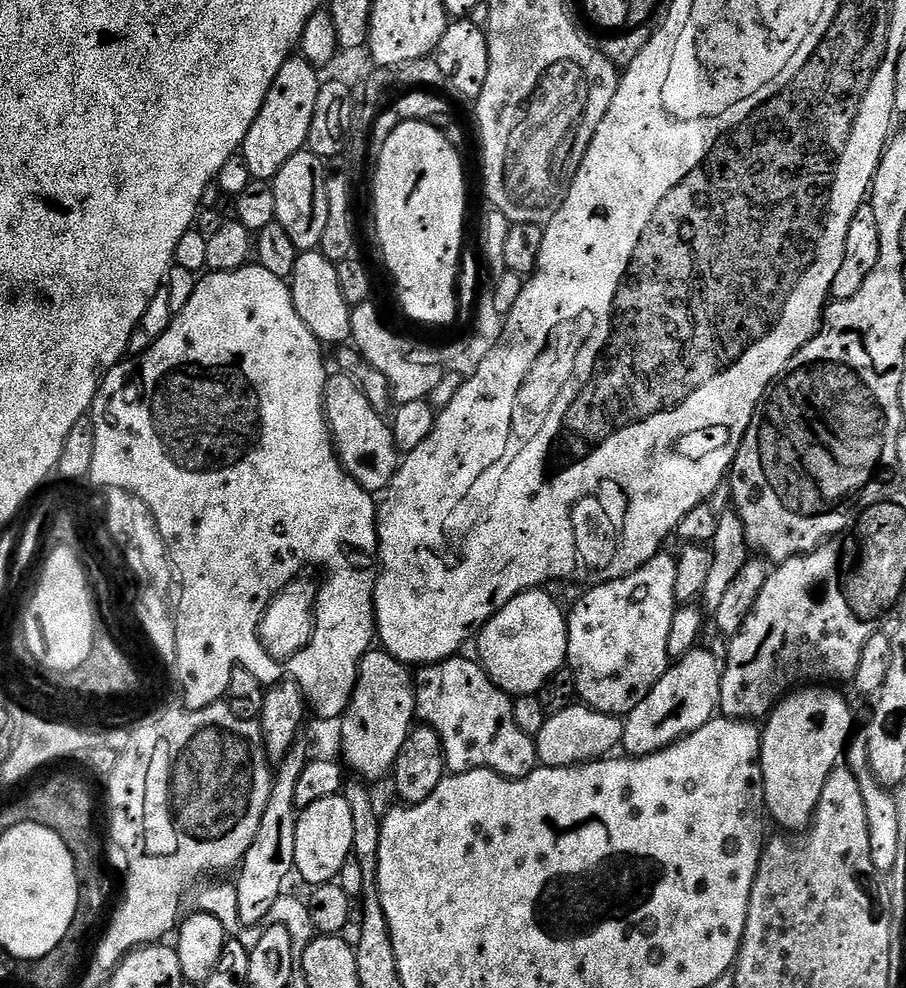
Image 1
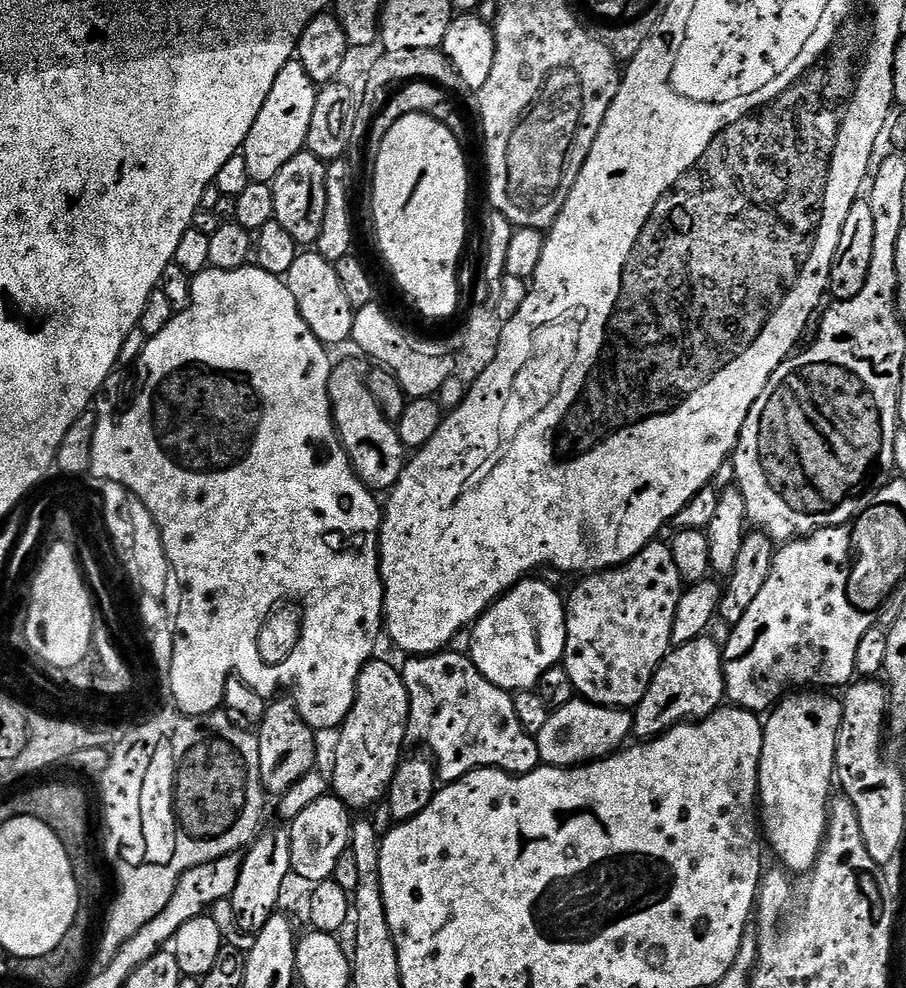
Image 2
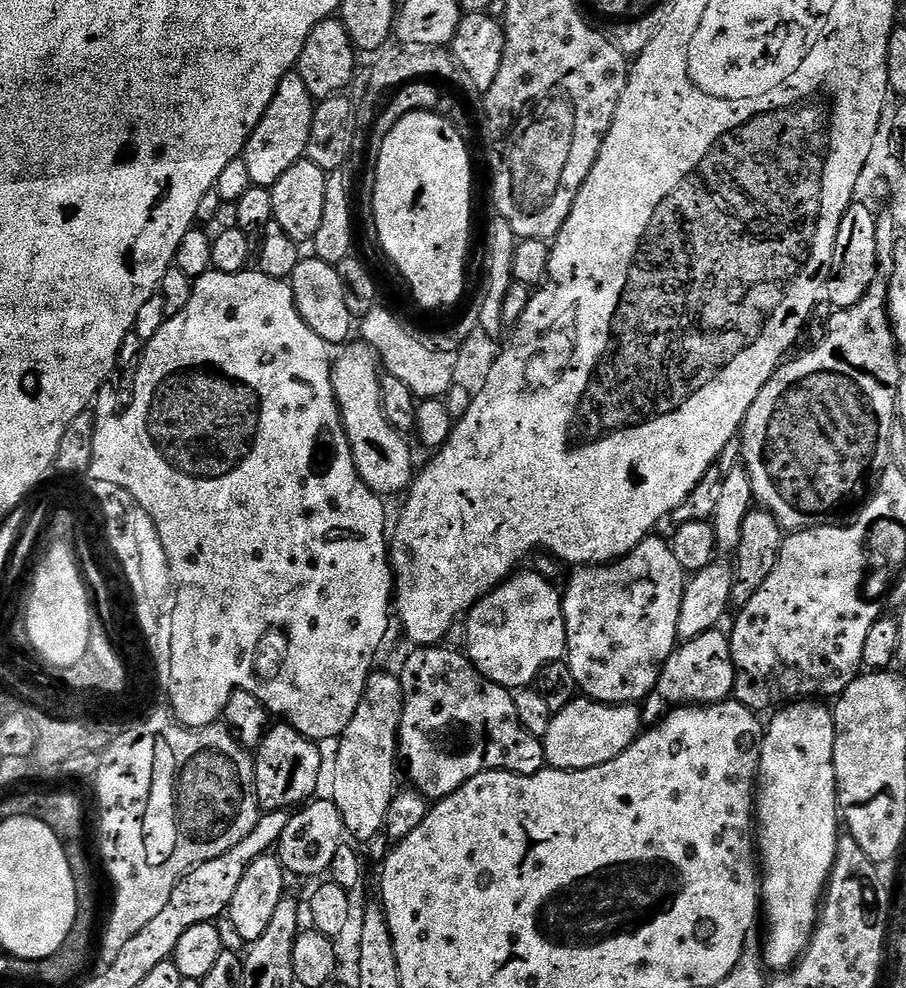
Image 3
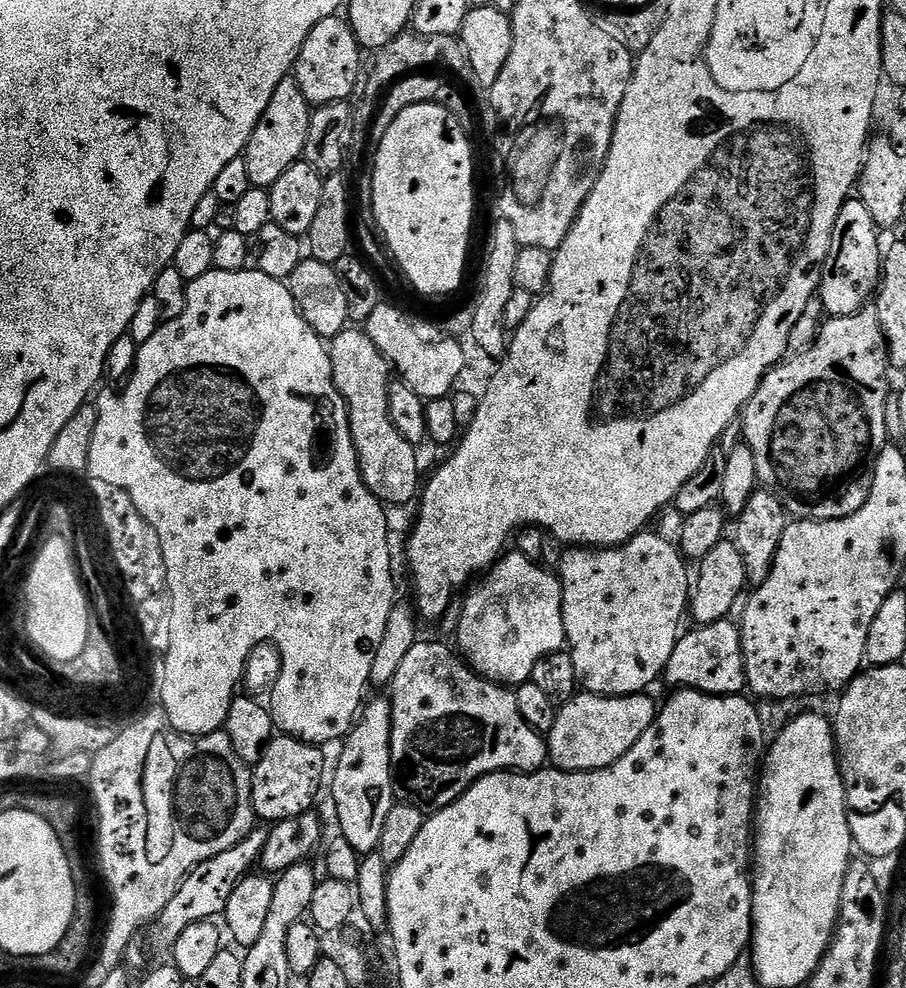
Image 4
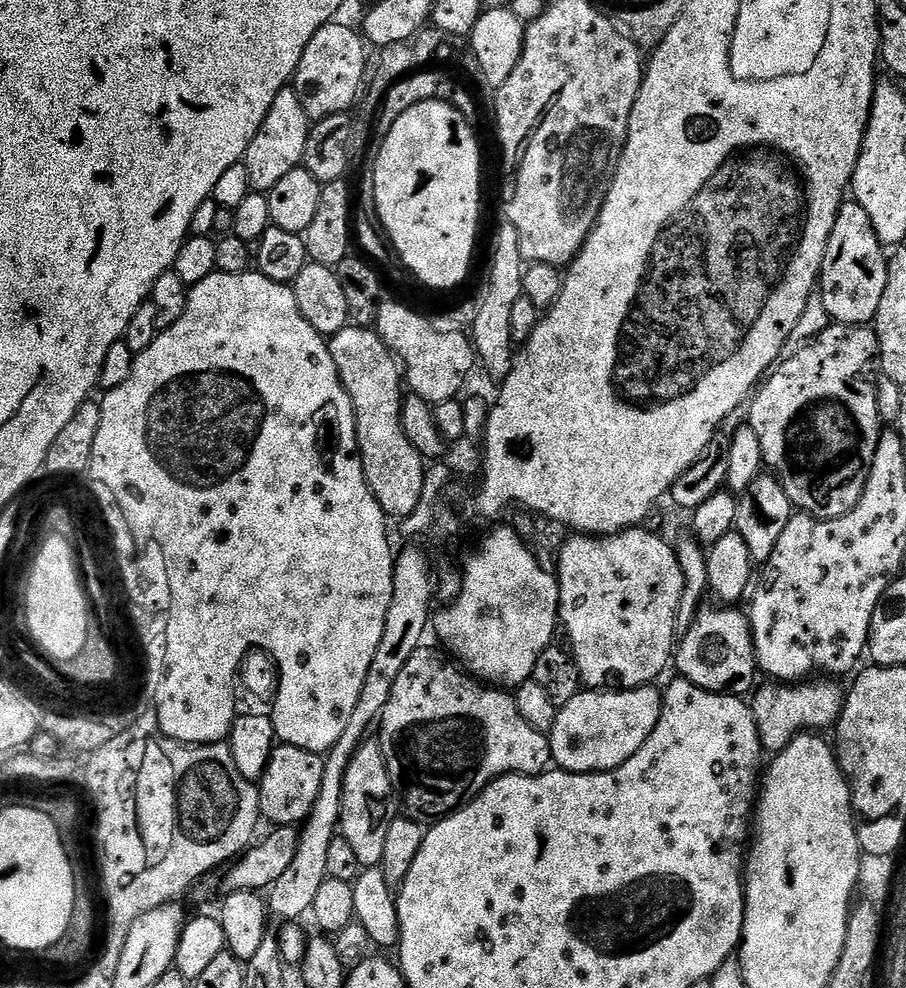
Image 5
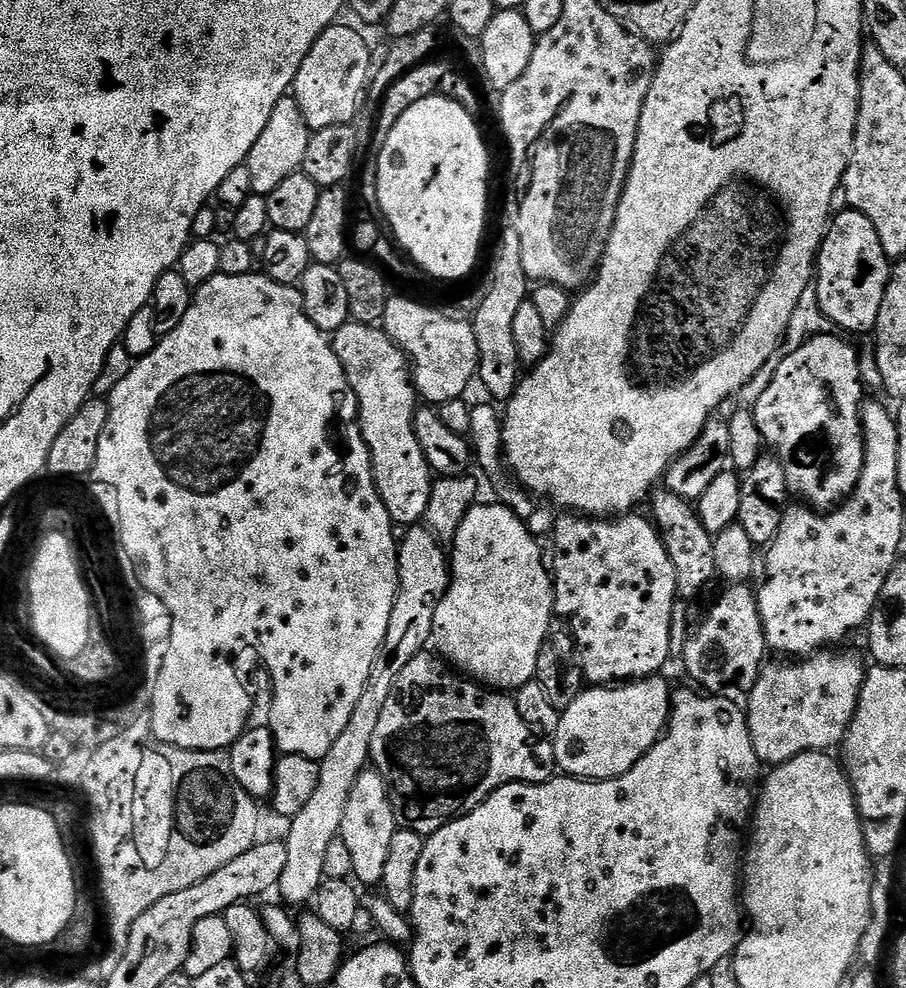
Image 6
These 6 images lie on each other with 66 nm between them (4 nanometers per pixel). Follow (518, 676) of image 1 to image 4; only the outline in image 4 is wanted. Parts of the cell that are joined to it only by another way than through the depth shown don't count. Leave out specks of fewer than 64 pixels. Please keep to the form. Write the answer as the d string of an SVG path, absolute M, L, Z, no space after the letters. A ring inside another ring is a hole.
M508 550L488 569L479 581L481 584L477 583L467 593L469 596L460 612L460 625L456 628L456 640L460 643L463 659L476 675L491 680L493 684L519 686L531 681L534 666L540 659L565 647L564 589L559 579L544 568L524 557L520 551Z

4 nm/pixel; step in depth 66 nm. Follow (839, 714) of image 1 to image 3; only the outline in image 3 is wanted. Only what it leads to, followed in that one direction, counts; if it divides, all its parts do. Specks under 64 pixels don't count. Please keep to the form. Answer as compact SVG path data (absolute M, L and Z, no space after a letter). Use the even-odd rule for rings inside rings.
M804 698L781 707L775 713L777 716L767 721L760 751L758 784L762 795L754 809L754 816L758 821L758 852L762 857L762 908L768 911L769 924L763 941L762 960L775 970L787 970L799 964L801 956L808 950L812 935L816 933L842 835L842 812L838 807L834 774L836 717L833 709L824 704L827 703Z

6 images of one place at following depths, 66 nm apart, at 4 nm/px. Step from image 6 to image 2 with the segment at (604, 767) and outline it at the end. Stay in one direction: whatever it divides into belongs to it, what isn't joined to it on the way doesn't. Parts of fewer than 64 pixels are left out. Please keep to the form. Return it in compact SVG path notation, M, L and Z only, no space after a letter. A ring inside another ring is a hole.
M577 698L551 713L540 733L535 735L541 761L550 768L570 768L602 760L625 747L627 736L633 735L631 711L607 708Z

